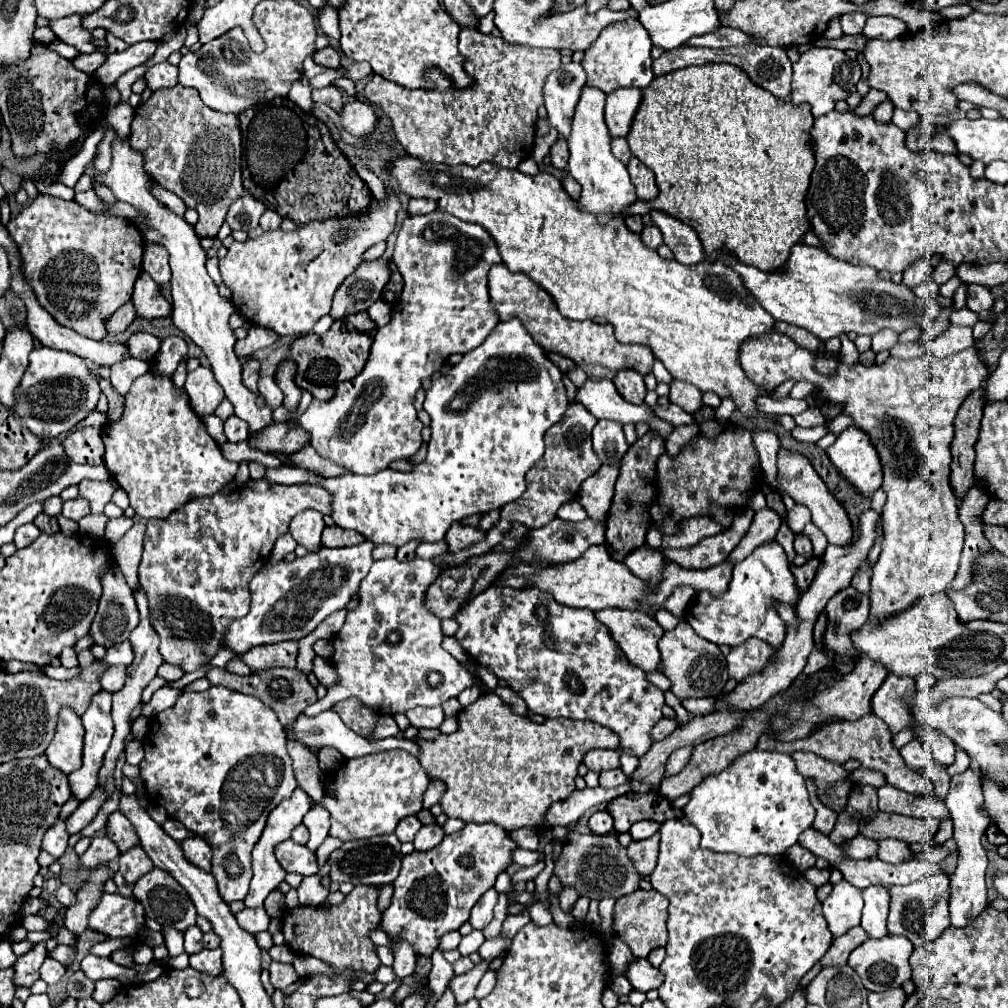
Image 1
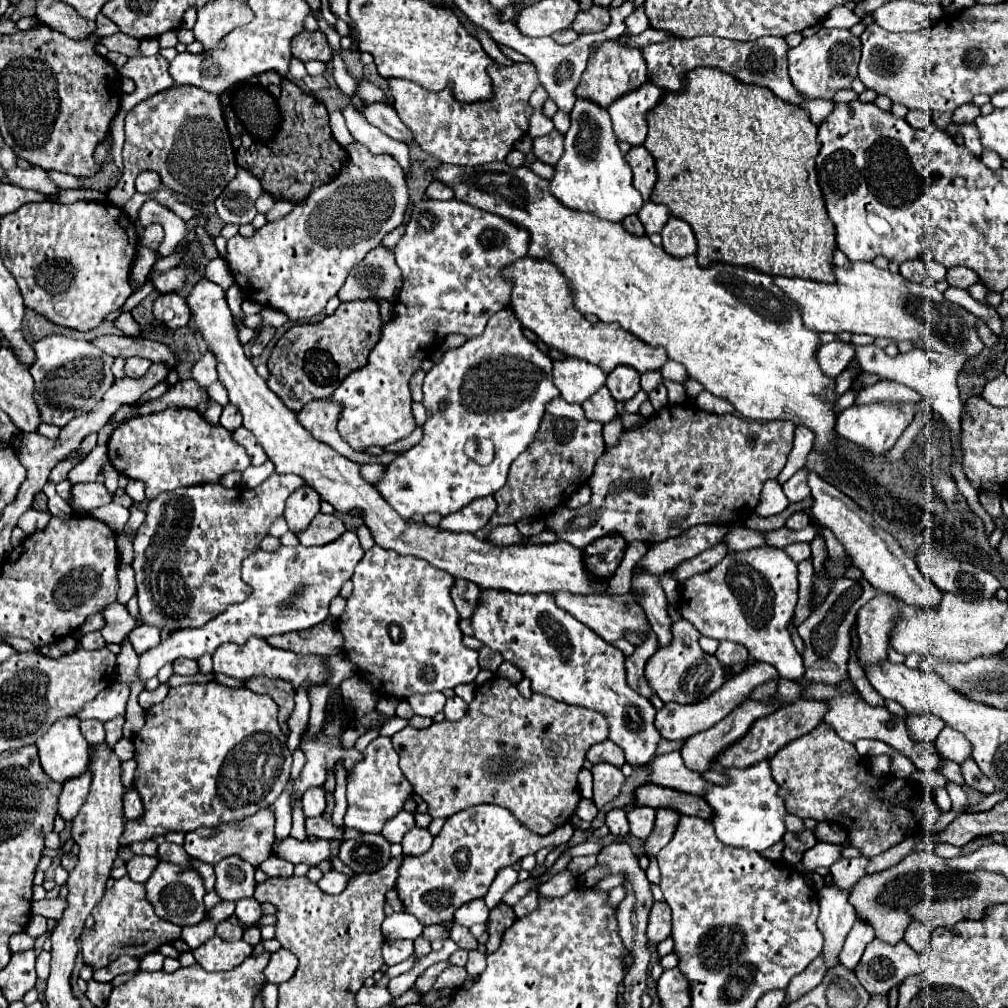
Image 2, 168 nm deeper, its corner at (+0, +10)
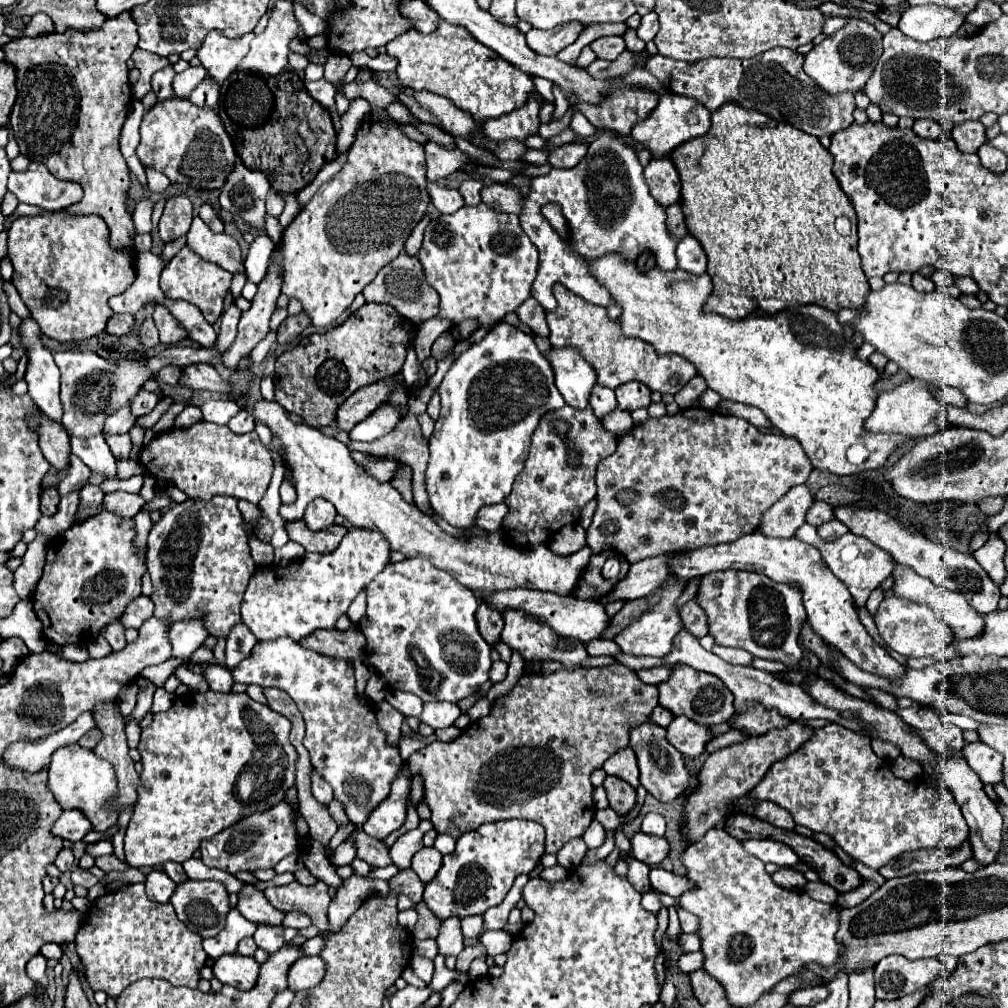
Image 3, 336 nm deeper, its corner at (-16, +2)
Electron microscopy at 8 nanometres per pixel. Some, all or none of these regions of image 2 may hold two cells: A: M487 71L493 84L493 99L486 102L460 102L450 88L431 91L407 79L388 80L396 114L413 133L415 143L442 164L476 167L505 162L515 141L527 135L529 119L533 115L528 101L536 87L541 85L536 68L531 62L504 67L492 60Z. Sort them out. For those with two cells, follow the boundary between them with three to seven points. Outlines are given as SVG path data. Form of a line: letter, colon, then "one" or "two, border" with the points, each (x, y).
A: one

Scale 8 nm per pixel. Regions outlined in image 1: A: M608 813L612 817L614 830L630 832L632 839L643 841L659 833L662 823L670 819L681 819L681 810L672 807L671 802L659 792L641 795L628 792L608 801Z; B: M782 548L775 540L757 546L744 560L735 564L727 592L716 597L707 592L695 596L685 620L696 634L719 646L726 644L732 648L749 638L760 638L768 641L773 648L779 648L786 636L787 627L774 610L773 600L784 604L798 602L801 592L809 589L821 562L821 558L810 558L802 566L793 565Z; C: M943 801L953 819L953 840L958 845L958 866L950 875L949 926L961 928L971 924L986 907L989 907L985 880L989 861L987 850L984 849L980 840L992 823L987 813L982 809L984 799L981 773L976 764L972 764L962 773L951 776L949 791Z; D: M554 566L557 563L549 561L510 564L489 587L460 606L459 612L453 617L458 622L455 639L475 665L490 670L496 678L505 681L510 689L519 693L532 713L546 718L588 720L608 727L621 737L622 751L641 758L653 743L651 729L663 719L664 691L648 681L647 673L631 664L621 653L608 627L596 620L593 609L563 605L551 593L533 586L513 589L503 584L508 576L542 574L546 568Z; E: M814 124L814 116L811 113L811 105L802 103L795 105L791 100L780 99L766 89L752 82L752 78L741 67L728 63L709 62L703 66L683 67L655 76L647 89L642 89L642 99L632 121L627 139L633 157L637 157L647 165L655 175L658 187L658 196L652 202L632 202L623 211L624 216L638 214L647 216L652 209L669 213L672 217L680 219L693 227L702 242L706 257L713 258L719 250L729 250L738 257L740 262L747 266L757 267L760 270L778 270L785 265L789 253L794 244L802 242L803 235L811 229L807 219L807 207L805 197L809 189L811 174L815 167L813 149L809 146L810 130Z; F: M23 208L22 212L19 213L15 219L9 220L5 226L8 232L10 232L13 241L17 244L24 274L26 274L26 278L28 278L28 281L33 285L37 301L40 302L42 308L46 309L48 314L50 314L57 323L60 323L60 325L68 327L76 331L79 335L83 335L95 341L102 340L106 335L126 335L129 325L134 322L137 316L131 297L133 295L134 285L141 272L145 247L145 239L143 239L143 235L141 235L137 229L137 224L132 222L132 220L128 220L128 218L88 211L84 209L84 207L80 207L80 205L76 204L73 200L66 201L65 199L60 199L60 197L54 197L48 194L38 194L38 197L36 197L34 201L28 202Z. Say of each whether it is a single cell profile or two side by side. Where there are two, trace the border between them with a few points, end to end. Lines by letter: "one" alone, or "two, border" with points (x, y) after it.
A: two, border (661, 823), (644, 818), (638, 820), (629, 830)
B: two, border (791, 564), (790, 569), (794, 578), (794, 584), (801, 591)
C: one
D: one
E: one
F: two, border (130, 300), (122, 304), (104, 322), (106, 334)

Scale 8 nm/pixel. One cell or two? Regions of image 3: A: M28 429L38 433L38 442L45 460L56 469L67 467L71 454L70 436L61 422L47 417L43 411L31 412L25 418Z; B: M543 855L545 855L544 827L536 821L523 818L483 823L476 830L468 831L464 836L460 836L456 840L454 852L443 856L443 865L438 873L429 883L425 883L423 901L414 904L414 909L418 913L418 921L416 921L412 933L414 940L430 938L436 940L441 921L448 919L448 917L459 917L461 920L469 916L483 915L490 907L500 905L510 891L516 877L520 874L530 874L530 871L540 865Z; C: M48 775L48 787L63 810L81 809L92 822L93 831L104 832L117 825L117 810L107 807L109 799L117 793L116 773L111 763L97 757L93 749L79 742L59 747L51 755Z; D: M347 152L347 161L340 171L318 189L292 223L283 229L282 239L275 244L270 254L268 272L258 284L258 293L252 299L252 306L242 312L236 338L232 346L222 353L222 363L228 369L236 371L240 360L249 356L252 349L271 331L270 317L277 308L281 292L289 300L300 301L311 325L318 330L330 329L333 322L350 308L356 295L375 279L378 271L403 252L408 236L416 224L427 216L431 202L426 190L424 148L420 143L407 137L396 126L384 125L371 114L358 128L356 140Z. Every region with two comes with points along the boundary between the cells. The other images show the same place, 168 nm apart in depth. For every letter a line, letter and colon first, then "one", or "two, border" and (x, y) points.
A: one
B: two, border (422, 902), (430, 911), (440, 921)
C: one
D: two, border (269, 264), (273, 263), (280, 269), (282, 278), (280, 284), (281, 291)

